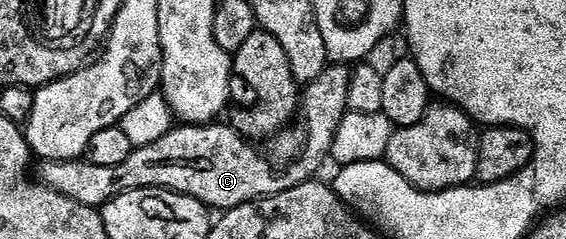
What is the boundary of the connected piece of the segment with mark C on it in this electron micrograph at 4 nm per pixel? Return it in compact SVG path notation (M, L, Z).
M329 63L322 74L318 74L318 78L311 80L303 89L298 116L304 119L304 132L293 127L281 131L274 140L276 156L282 163L288 164L296 159L296 164L290 165L284 176L272 176L271 162L260 156L255 143L233 130L231 123L213 122L173 126L166 135L158 138L158 142L133 148L130 158L125 158L118 166L94 166L83 159L45 160L39 165L39 183L82 206L97 210L103 209L114 198L139 188L168 188L171 192L193 196L212 210L237 208L262 196L285 192L313 179L316 171L323 166L324 159L329 159L334 134L349 111L351 77L351 71L345 65Z

